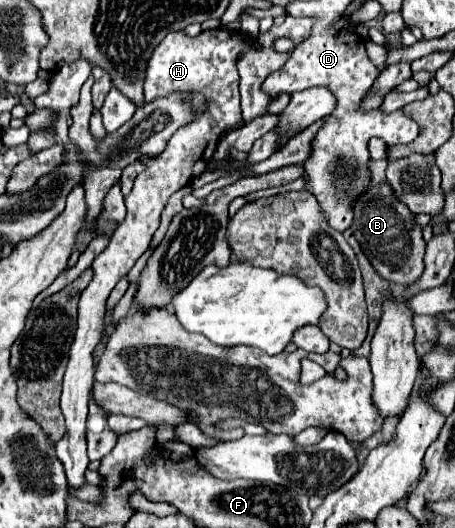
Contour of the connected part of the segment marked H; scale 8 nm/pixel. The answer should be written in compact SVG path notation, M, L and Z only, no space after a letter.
M215 28L215 30L203 30L197 36L187 36L185 32L169 32L169 36L163 38L163 42L155 48L153 56L147 64L147 78L145 78L145 102L153 102L155 98L169 96L169 94L201 94L205 96L205 110L185 126L181 126L171 140L167 142L167 148L155 156L141 156L141 162L145 164L145 170L135 178L131 194L125 198L127 206L127 218L113 234L109 246L93 260L93 280L89 286L81 292L79 298L79 326L75 332L75 342L69 352L69 364L63 380L63 394L61 394L61 410L65 416L67 432L57 442L57 458L65 464L67 482L73 490L85 486L85 472L89 466L87 456L87 436L85 436L85 418L87 418L87 404L89 404L89 388L93 386L93 350L99 344L101 332L103 332L103 314L105 314L105 302L111 294L113 286L119 282L121 276L125 276L137 258L149 248L151 238L155 230L159 228L159 216L165 208L165 202L171 194L181 190L183 186L191 184L197 176L201 176L211 156L217 148L219 138L227 130L241 128L241 96L239 96L239 72L237 72L237 60L243 52L255 50L255 42L241 34L233 32L229 28Z

